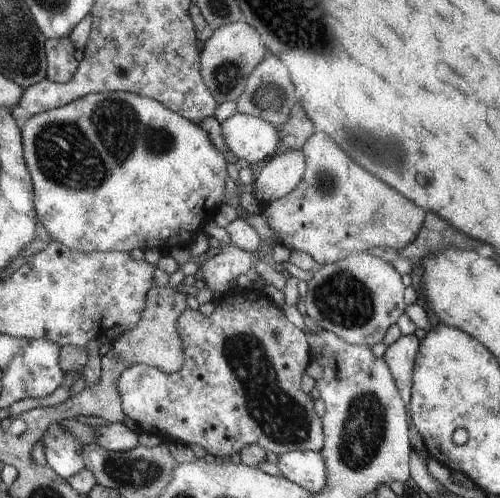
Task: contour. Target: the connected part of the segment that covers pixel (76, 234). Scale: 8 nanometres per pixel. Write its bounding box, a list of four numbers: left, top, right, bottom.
[22,91,252,253]

